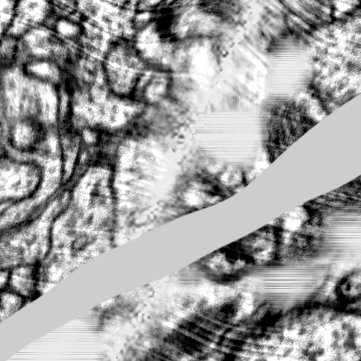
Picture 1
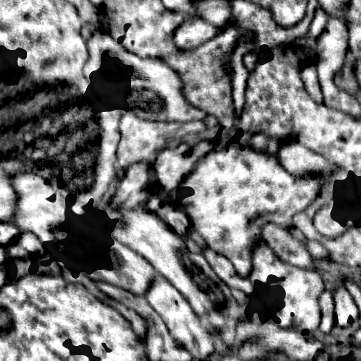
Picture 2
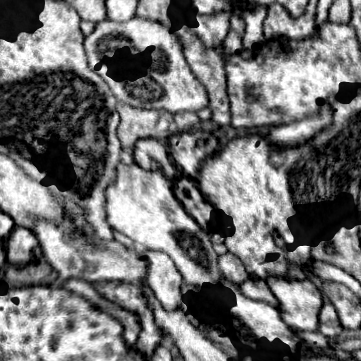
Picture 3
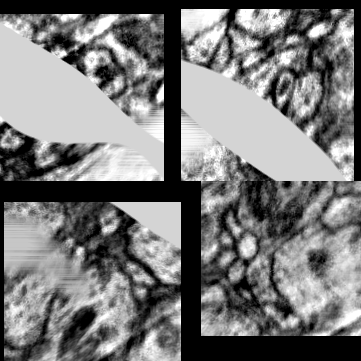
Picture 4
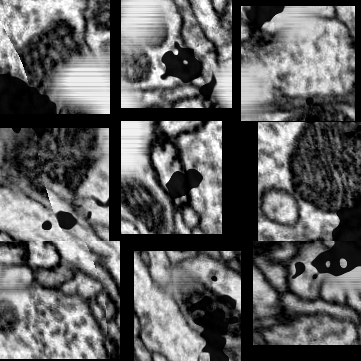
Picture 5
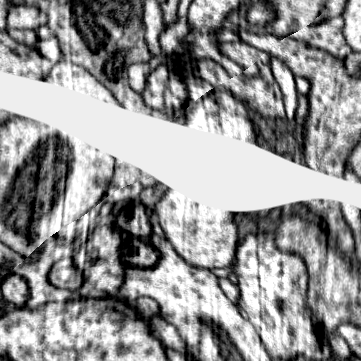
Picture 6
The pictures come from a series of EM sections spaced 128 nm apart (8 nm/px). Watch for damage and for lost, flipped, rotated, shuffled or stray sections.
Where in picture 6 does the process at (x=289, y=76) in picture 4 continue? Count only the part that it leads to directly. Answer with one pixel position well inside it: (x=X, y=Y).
(x=284, y=78)

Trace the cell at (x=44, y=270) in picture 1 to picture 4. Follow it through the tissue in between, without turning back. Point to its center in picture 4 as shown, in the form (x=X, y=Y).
(x=93, y=306)

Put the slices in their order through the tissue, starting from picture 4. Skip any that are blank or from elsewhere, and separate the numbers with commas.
4, 6, 1, 2, 3, 5

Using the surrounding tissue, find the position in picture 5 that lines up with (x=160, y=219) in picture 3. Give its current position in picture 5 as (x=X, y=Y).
(x=135, y=196)

